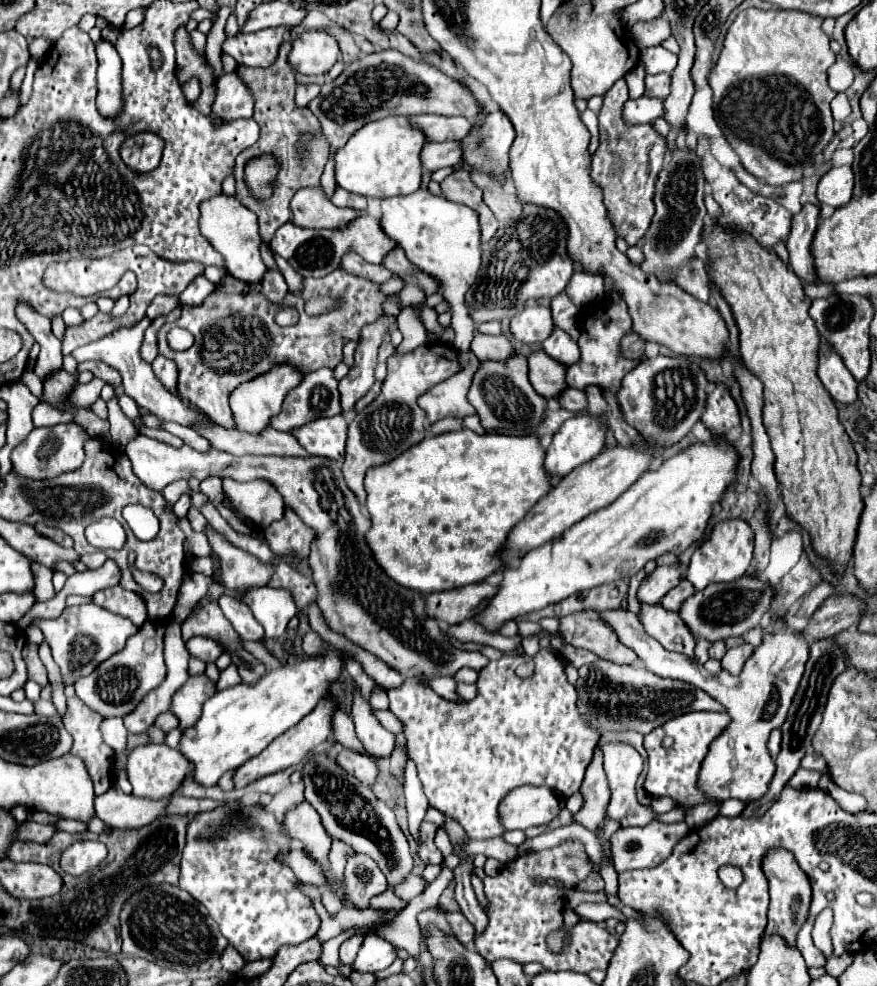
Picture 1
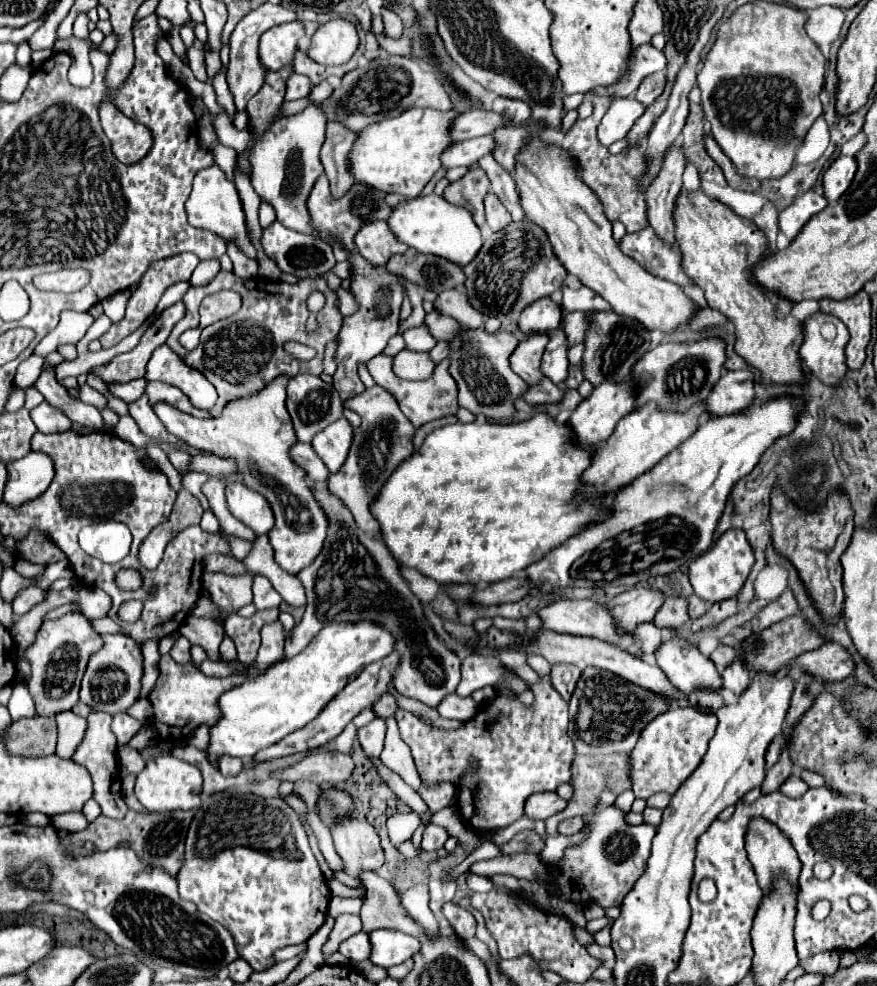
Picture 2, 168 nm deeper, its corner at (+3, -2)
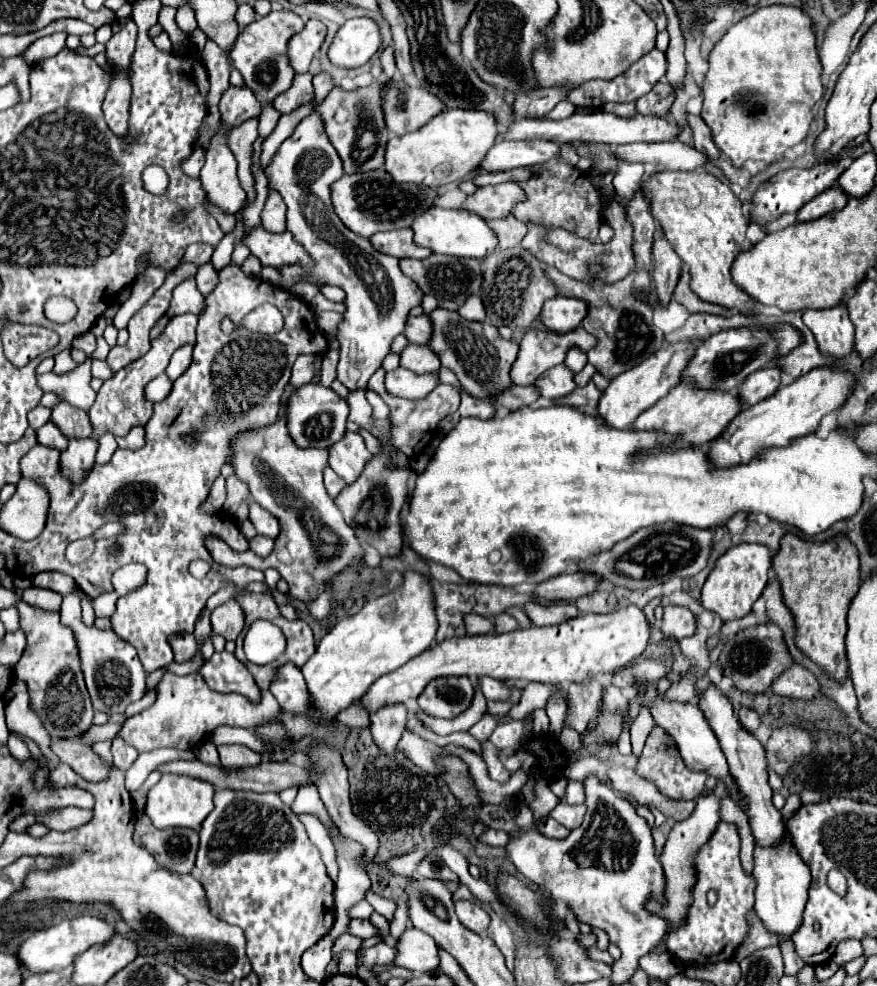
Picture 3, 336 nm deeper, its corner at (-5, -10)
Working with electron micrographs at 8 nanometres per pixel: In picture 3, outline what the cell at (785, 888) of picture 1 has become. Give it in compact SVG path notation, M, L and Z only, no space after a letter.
M709 686L703 696L701 696L701 702L699 702L699 708L703 710L705 718L711 722L711 728L713 732L717 734L719 738L719 744L727 756L727 762L729 762L729 770L741 790L741 794L745 796L747 800L747 816L749 816L749 824L751 824L751 830L753 830L753 836L755 836L755 842L759 846L767 846L767 844L775 844L779 840L779 836L783 836L785 828L783 828L783 822L781 822L781 812L773 806L771 802L771 788L767 784L767 762L765 762L765 750L761 746L761 742L745 732L733 712L733 706L731 702L719 692L719 688L715 686Z

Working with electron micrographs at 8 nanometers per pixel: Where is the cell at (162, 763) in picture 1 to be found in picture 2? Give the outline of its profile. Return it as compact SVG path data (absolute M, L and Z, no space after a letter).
M173 754L151 756L145 768L137 774L135 780L135 796L149 812L165 812L165 810L193 810L199 806L201 794L201 772L197 766L175 758Z

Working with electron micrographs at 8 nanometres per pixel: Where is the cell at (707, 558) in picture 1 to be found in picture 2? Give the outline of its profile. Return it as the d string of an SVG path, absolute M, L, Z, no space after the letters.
M731 528L731 530L727 530L725 534L719 536L719 540L713 544L713 548L709 548L703 556L695 558L689 564L687 574L689 574L689 580L691 580L691 586L693 586L695 594L699 598L709 600L709 602L719 602L719 600L737 596L745 578L749 576L749 570L751 570L753 562L755 562L753 550L751 550L747 538L745 538L745 532L737 530L737 528Z

